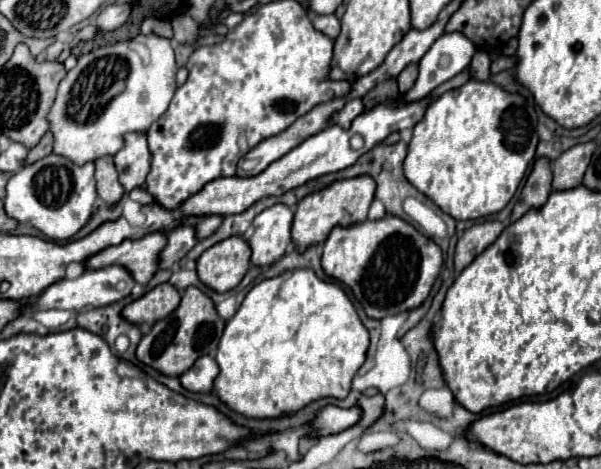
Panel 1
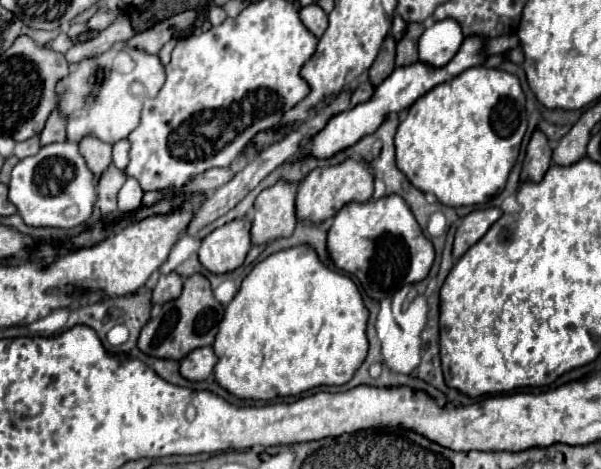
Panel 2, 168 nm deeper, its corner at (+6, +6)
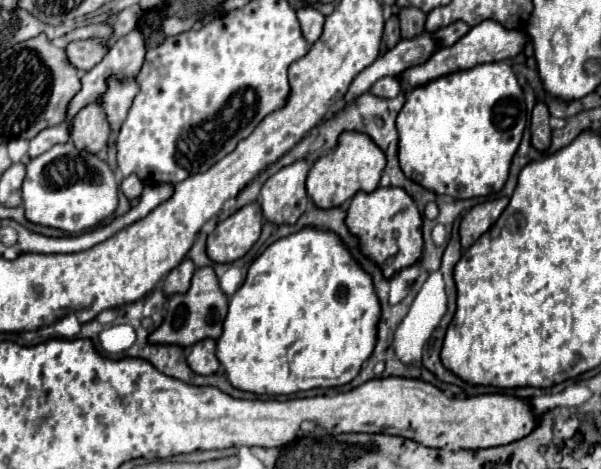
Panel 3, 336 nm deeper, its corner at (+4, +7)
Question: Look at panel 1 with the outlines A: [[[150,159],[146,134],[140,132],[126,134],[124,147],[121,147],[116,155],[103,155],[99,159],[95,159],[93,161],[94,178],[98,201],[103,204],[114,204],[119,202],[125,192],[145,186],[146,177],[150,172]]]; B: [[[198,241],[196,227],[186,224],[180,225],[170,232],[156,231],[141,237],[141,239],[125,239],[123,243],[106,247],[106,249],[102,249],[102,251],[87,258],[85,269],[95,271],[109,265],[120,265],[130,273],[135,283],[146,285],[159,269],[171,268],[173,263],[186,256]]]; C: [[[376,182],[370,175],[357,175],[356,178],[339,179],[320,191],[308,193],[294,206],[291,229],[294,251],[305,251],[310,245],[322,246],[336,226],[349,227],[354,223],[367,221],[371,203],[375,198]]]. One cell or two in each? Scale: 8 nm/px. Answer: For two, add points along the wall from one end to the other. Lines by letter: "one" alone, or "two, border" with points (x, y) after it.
A: two, border (113, 156), (112, 159), (119, 183), (125, 191)
B: two, border (167, 232), (165, 247), (159, 254), (159, 268)
C: one

